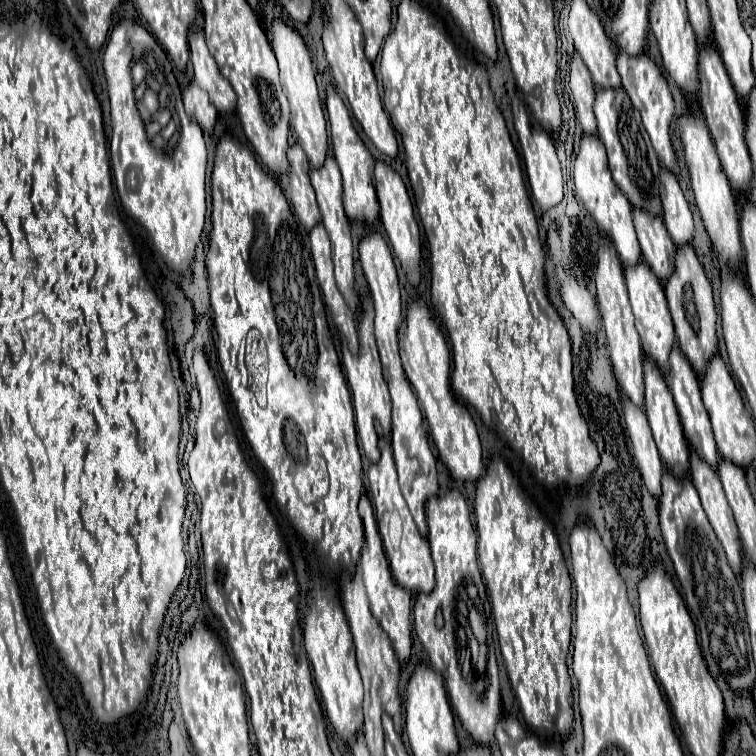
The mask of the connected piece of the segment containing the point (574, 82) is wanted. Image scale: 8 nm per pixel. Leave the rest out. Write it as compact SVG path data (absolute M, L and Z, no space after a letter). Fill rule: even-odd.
M575 54L569 64L569 88L575 98L575 112L579 118L579 124L583 128L583 134L595 134L595 114L593 114L593 100L595 100L595 88L591 74L587 66L581 62L581 56Z

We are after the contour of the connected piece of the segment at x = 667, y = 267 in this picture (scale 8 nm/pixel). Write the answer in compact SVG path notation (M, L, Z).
M635 208L633 222L645 264L655 272L659 280L667 280L673 272L673 258L677 248L673 246L673 240L669 238L661 218Z

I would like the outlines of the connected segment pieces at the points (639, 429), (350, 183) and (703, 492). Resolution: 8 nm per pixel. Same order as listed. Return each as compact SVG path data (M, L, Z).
M623 398L623 412L625 422L629 430L629 438L633 442L635 458L641 470L641 478L647 486L647 490L659 498L661 496L661 474L663 474L663 462L659 458L657 446L653 442L653 434L649 430L649 422L645 418L645 410L629 402L629 398Z
M327 86L327 98L325 98L325 106L327 106L327 114L329 114L329 124L331 124L331 142L333 142L333 156L339 164L339 170L343 174L343 206L345 206L345 214L349 220L359 220L359 222L373 222L379 214L377 210L377 194L375 194L375 186L373 186L373 166L375 160L369 154L369 150L365 148L363 140L359 138L359 134L355 132L349 112L343 104L343 100L339 98L339 94L335 92L333 86Z
M691 452L691 480L699 492L703 510L727 554L729 566L733 568L735 576L739 578L743 550L741 550L737 526L733 522L733 514L729 510L729 504L725 502L725 492L721 490L721 480L717 478L717 472L713 468L709 468L707 462L697 458L695 452Z

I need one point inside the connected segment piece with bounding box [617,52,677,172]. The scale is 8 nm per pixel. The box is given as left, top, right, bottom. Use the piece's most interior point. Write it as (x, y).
(643, 82)

